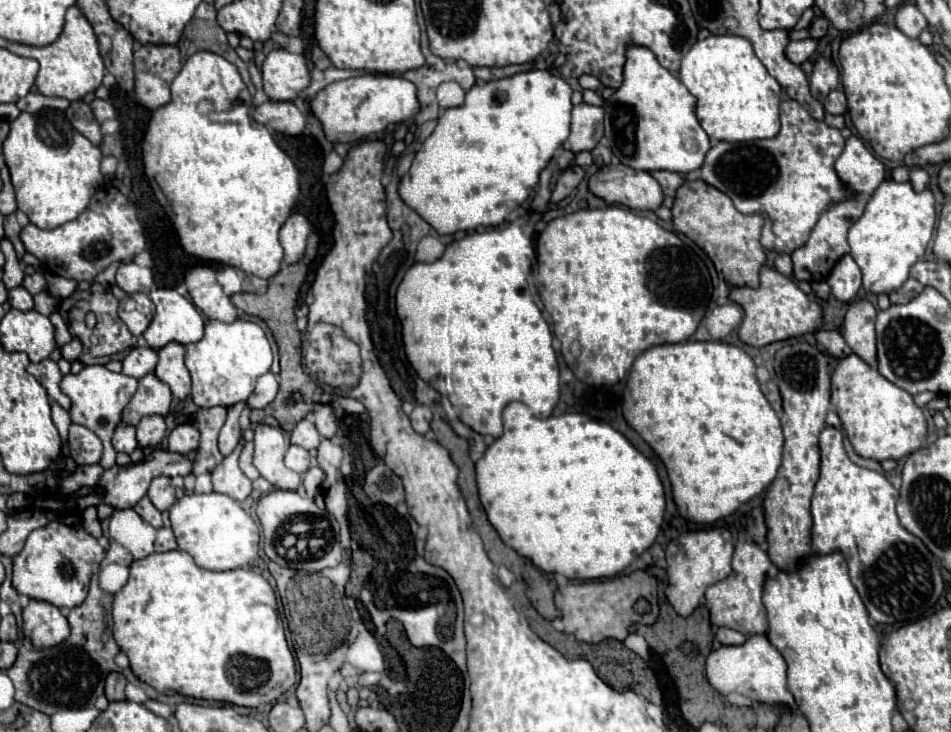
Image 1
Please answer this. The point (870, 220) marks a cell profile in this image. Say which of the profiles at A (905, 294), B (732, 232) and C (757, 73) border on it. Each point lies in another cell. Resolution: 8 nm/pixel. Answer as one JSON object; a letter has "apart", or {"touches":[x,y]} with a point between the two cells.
{"A":{"touches":[899,286]},"B":"apart","C":"apart"}

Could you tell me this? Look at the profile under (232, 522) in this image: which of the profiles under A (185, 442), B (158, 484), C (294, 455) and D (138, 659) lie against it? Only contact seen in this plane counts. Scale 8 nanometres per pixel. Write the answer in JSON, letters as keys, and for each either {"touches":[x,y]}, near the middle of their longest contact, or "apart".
{"A":"apart","B":{"touches":[174,503]},"C":"apart","D":{"touches":[197,564]}}

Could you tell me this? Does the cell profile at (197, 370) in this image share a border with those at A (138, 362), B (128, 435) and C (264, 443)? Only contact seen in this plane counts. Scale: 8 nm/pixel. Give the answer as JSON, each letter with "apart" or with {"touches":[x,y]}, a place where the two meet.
{"A":"apart","B":"apart","C":"apart"}

